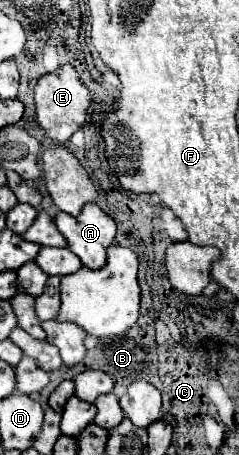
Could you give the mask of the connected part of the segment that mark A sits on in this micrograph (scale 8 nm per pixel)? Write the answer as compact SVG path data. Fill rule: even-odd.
M95 203L85 205L77 217L57 213L53 221L67 239L67 249L73 251L87 269L101 269L105 265L105 251L115 239L115 221Z

